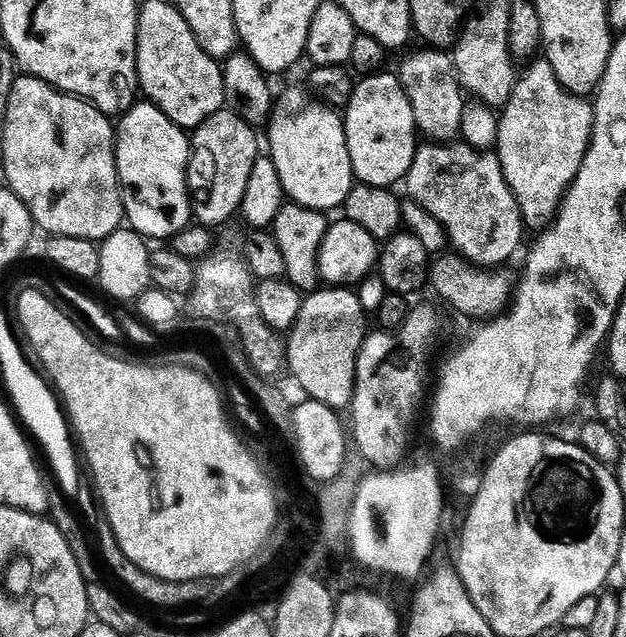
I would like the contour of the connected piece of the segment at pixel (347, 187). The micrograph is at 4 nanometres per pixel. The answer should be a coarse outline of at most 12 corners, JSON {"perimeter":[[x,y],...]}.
{"perimeter":[[276,97],[267,155],[286,197],[340,209],[355,185],[344,119]]}

